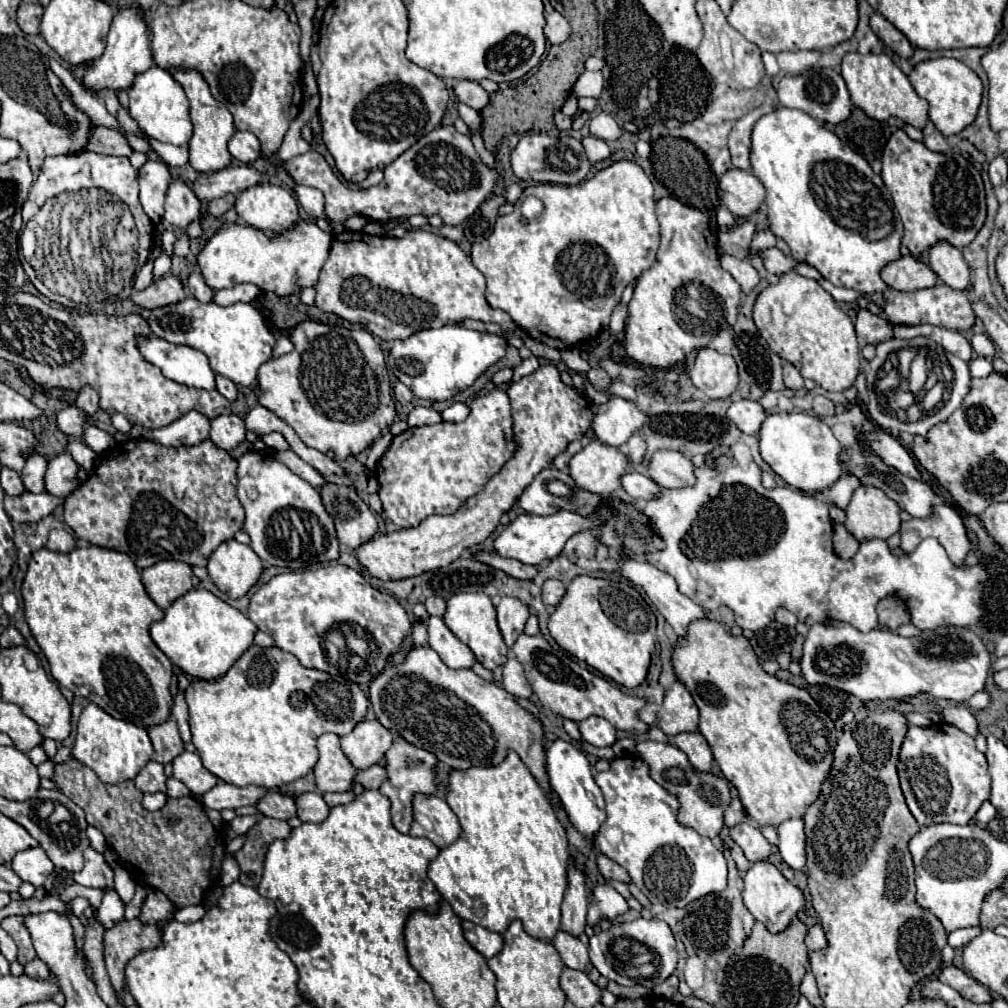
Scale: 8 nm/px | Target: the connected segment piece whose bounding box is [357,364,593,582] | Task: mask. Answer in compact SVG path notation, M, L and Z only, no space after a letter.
M543 364L535 374L523 376L519 382L509 382L507 396L513 408L515 454L505 462L501 472L495 474L487 486L469 498L457 512L449 516L429 516L417 528L375 536L361 544L357 548L357 558L371 576L385 582L419 576L451 564L463 554L463 550L481 544L499 526L501 514L513 506L525 486L529 486L543 468L549 468L553 458L563 452L569 442L581 440L593 420L593 406L589 400L565 386L553 364Z

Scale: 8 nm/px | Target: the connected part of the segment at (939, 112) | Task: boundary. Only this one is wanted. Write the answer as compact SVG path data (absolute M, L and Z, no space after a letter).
M935 58L935 60L919 62L913 68L909 80L915 92L929 102L929 120L943 136L959 134L961 130L965 130L969 124L975 122L981 96L983 96L983 86L979 76L963 62L955 58Z

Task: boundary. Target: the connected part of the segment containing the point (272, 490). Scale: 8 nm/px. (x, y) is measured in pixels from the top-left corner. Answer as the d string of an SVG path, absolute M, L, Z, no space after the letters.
M259 452L243 454L237 468L237 498L245 508L243 530L251 538L251 548L265 564L297 572L339 558L335 526L319 492L281 462Z

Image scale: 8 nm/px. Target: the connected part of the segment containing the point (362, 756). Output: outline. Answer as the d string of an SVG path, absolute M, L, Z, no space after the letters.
M363 720L351 734L341 738L341 750L347 754L355 770L365 770L367 766L377 764L391 748L391 744L391 732L377 720Z

